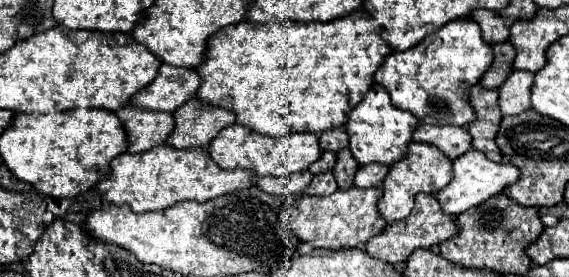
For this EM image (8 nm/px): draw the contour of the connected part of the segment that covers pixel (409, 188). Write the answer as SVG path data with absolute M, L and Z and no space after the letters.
M412 143L408 149L408 157L396 165L390 165L388 179L384 179L382 183L384 195L378 203L378 211L386 219L386 223L400 221L410 215L414 207L414 197L418 193L438 193L452 181L452 177L452 161L438 147L432 147L428 143Z

